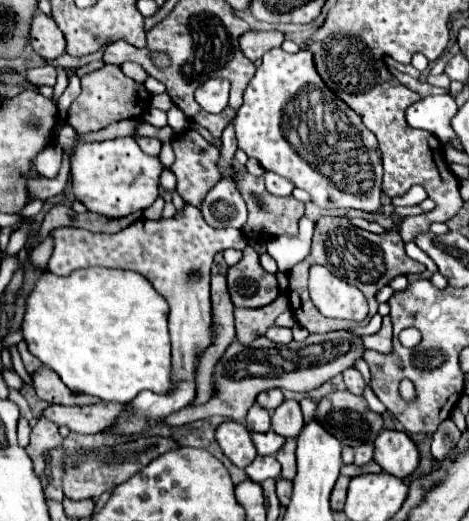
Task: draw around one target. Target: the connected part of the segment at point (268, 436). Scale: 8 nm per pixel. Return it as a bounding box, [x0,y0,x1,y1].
[252,430,286,456]

